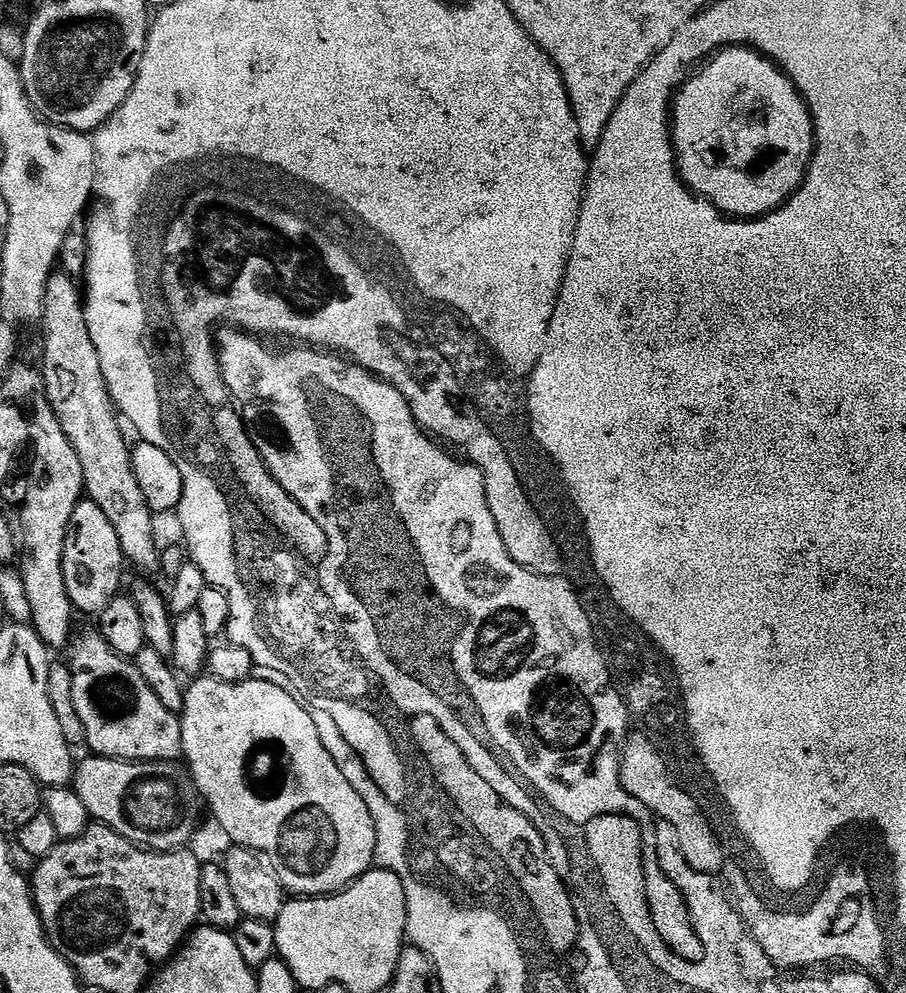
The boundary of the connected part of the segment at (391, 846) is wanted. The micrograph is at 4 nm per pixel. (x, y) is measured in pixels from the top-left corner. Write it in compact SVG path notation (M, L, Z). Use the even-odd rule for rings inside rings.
M304 700L303 705L306 714L310 714L310 718L314 718L314 726L318 726L318 738L322 738L322 746L326 746L326 751L330 753L330 758L334 758L338 770L342 770L346 782L350 782L350 786L354 786L354 790L358 790L358 798L362 798L362 802L366 802L366 810L370 810L370 818L374 822L376 831L375 863L388 872L401 876L404 872L402 865L406 862L402 858L400 840L410 831L408 819L404 816L401 805L390 802L390 798L386 798L386 794L382 794L382 790L378 790L378 782L374 782L374 778L370 778L370 770L366 770L362 758L358 758L354 746L350 746L350 742L346 742L346 738L342 738L342 730L338 730L338 725L334 722L334 718L330 718L328 711L325 708L314 706L314 702L309 700Z

